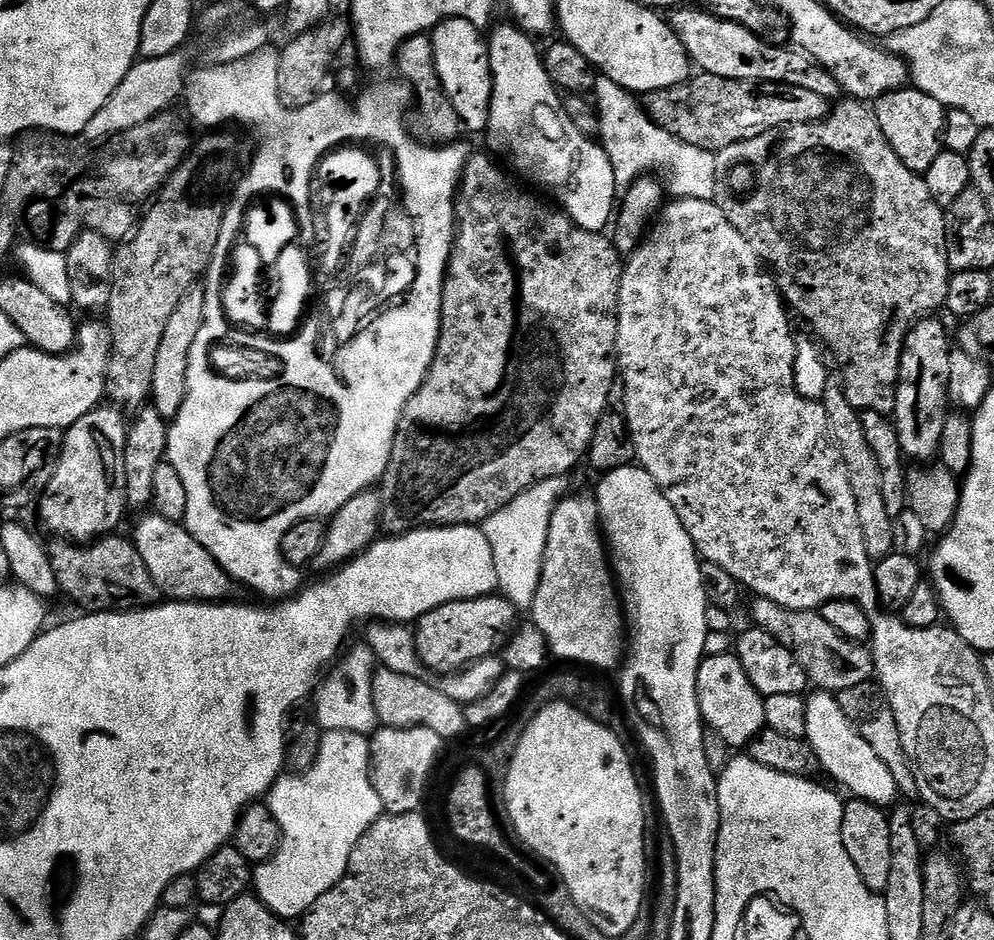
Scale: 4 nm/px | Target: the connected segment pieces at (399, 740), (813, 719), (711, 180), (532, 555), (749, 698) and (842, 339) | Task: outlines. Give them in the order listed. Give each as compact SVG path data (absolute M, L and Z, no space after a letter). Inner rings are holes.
M377 727L370 737L370 775L384 812L397 816L417 811L424 800L432 767L440 756L442 737L429 728Z
M816 690L807 697L806 739L814 750L819 767L825 768L841 784L839 787L845 793L852 792L848 794L855 799L869 800L870 803L877 804L885 810L891 809L897 803L896 783L890 770L886 770L886 765L878 759L878 754L870 750L866 738L858 734L850 718L842 714L840 701L833 693Z
M600 74L597 75L595 80L595 86L592 91L592 98L595 105L595 112L597 114L598 118L598 142L603 146L603 149L606 150L607 158L610 159L610 164L614 169L614 180L615 180L615 192L617 197L623 198L626 193L629 192L631 188L631 184L633 181L640 178L640 176L645 175L649 172L662 172L666 174L666 178L664 177L665 183L667 184L666 188L667 191L677 199L687 199L687 200L698 200L698 201L713 201L716 196L716 188L718 186L718 164L716 160L718 160L717 155L713 152L702 150L702 148L698 148L696 146L690 146L689 143L684 143L678 138L674 138L672 134L670 134L666 129L658 126L656 123L653 122L652 119L648 116L647 112L644 111L643 105L639 102L639 99L628 89L622 88L618 86L616 82L614 82L613 79L610 79L610 77Z
M556 476L552 480L543 480L535 488L526 490L514 498L512 504L508 504L502 510L498 510L495 517L486 524L486 535L490 541L490 550L496 554L496 587L499 595L513 602L531 602L538 594L538 586L542 578L542 562L546 554L546 542L550 530L550 518L554 514L557 504L569 495L569 481L562 476Z
M735 654L723 656L705 656L700 662L696 675L696 693L700 717L709 729L712 728L729 744L732 750L744 750L752 740L766 727L766 706L764 697L746 678L742 662Z
M851 98L841 99L824 120L814 121L812 124L770 129L753 140L728 146L723 155L728 158L729 165L748 164L756 172L756 187L750 198L743 201L744 208L748 212L739 212L738 209L728 206L724 208L726 218L730 218L732 225L746 238L746 242L750 242L752 249L770 269L771 275L778 281L780 295L784 297L787 307L795 315L797 312L802 319L808 320L809 326L820 335L819 343L825 349L828 347L836 355L836 360L840 363L839 371L844 375L846 398L850 400L850 404L861 413L877 411L878 414L891 417L896 410L896 379L900 376L900 355L904 349L904 339L917 320L935 313L932 312L935 308L943 309L947 302L950 235L945 209L941 208L939 202L932 197L930 190L926 190L923 175L911 172L902 162L902 158L894 154L890 142L886 142L882 134L882 126L878 126L875 111L867 103Z

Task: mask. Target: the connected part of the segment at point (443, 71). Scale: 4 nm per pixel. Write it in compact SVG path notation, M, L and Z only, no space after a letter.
M455 16L444 20L431 29L430 35L434 46L434 66L438 70L438 78L444 87L446 98L454 110L458 110L458 118L465 129L472 132L487 133L490 122L490 106L492 105L492 67L488 53L488 41L485 33L480 33L475 23Z

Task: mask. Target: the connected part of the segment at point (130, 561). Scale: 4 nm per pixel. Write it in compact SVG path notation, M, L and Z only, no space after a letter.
M109 534L101 539L93 540L83 546L77 546L75 543L69 542L63 538L56 538L47 545L48 557L50 557L50 566L54 566L54 578L58 578L58 586L63 595L68 595L76 604L81 604L81 609L88 612L132 612L136 608L153 607L161 599L159 590L154 586L154 578L150 578L150 570L146 570L146 562L142 562L142 554L138 554L138 550L133 546L131 539L120 537L120 534Z

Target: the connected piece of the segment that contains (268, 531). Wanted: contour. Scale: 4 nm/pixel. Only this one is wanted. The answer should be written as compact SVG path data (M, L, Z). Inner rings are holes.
M272 46L262 48L256 53L252 53L248 57L244 57L234 62L227 62L226 65L207 65L202 68L189 71L185 82L184 91L182 93L183 103L188 103L188 112L196 120L233 120L236 124L241 124L244 128L252 128L254 135L260 139L260 145L256 148L256 157L252 160L252 165L247 165L246 171L243 173L242 179L247 184L252 182L274 182L276 188L282 186L282 190L290 188L290 194L298 194L298 202L304 206L311 205L311 188L308 180L308 173L314 170L314 161L322 156L322 150L328 148L330 144L336 142L355 142L359 145L361 142L371 142L375 144L377 140L382 140L384 146L396 148L398 156L394 160L394 176L398 181L398 185L402 190L407 191L407 195L403 198L405 208L411 209L411 214L417 215L420 220L420 232L414 238L414 251L420 256L420 280L416 280L416 288L412 292L408 304L404 304L404 308L400 308L399 298L389 295L380 295L380 306L374 308L368 316L368 322L356 322L354 326L354 334L349 344L344 344L340 348L340 352L332 352L328 356L328 360L324 360L324 356L318 354L312 359L312 364L308 364L308 360L304 360L304 352L296 352L296 348L310 348L315 343L309 345L304 344L300 338L294 340L293 345L287 345L280 341L275 343L275 355L288 356L288 352L292 352L292 360L287 360L282 365L284 376L281 380L263 379L245 379L231 381L229 379L219 379L216 374L205 366L204 360L194 364L194 378L198 380L198 386L190 386L190 376L186 376L186 396L182 402L182 406L178 410L175 420L171 421L170 428L174 433L174 439L168 445L166 460L169 464L175 464L178 468L178 478L182 478L182 486L186 486L186 514L183 518L183 525L187 528L188 533L198 542L202 542L202 546L206 546L206 550L210 550L210 554L220 564L220 568L227 575L232 577L237 585L245 584L248 588L253 588L256 592L264 592L263 599L268 602L279 602L288 599L289 596L296 595L302 587L302 581L299 580L297 569L289 566L281 557L280 541L286 534L286 530L290 530L298 522L303 520L319 520L321 518L331 518L336 515L338 510L342 510L342 506L346 506L346 502L350 502L352 496L357 496L359 492L369 491L373 486L379 485L384 479L384 472L388 468L388 459L392 453L392 443L396 440L396 431L398 430L398 422L402 418L404 408L410 402L410 398L414 398L414 394L422 386L422 382L428 377L432 370L434 362L434 354L436 347L440 341L440 315L442 314L442 290L444 289L444 277L448 267L448 259L452 257L452 241L456 239L456 209L454 201L458 195L460 186L460 176L464 173L464 167L470 155L469 149L466 150L460 145L460 142L453 142L443 146L433 147L431 143L419 144L414 137L408 133L408 124L404 121L404 115L408 112L408 104L413 103L414 93L411 87L405 86L403 83L395 84L394 81L388 80L385 84L376 84L373 88L368 88L356 100L356 108L352 104L347 104L340 96L324 96L317 95L314 102L310 102L301 108L283 108L278 98L278 62L280 61L279 51ZM204 464L208 464L208 468L212 471L212 476L208 476L204 480L204 476L200 471L203 470Z

